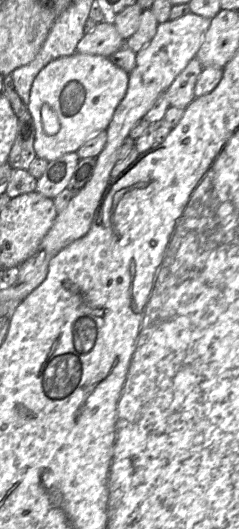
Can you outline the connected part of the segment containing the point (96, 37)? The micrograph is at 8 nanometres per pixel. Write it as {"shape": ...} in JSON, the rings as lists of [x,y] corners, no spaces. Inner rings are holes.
{"shape":[[[111,19],[97,23],[92,32],[84,35],[77,44],[76,52],[109,57],[124,46],[126,40]]]}

